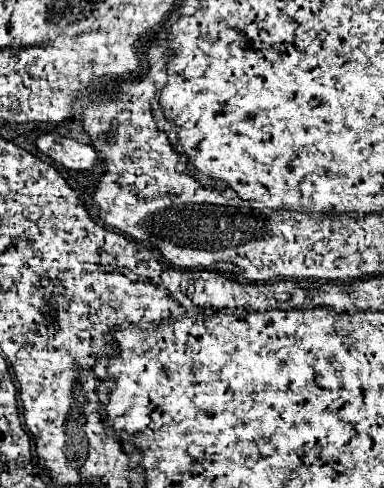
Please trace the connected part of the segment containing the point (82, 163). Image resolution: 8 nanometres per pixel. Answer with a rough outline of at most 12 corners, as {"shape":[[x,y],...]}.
{"shape":[[57,133],[39,135],[35,145],[55,163],[75,171],[101,161],[91,145]]}

